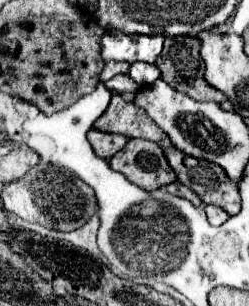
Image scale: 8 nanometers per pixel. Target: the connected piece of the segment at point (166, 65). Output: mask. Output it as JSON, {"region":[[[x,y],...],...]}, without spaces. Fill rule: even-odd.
{"region":[[[169,37],[165,39],[163,51],[155,65],[161,69],[161,79],[175,87],[175,91],[185,93],[197,101],[223,103],[227,97],[211,87],[203,77],[205,63],[199,55],[199,47],[201,43],[195,37]]]}

